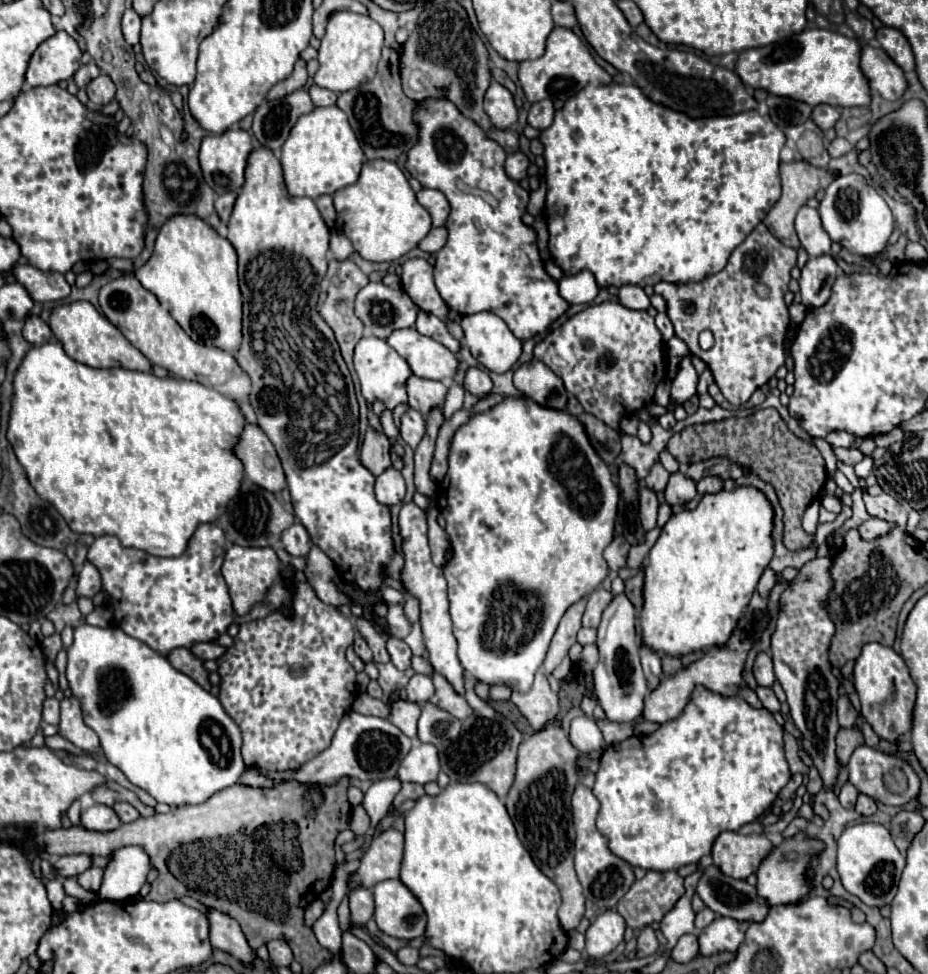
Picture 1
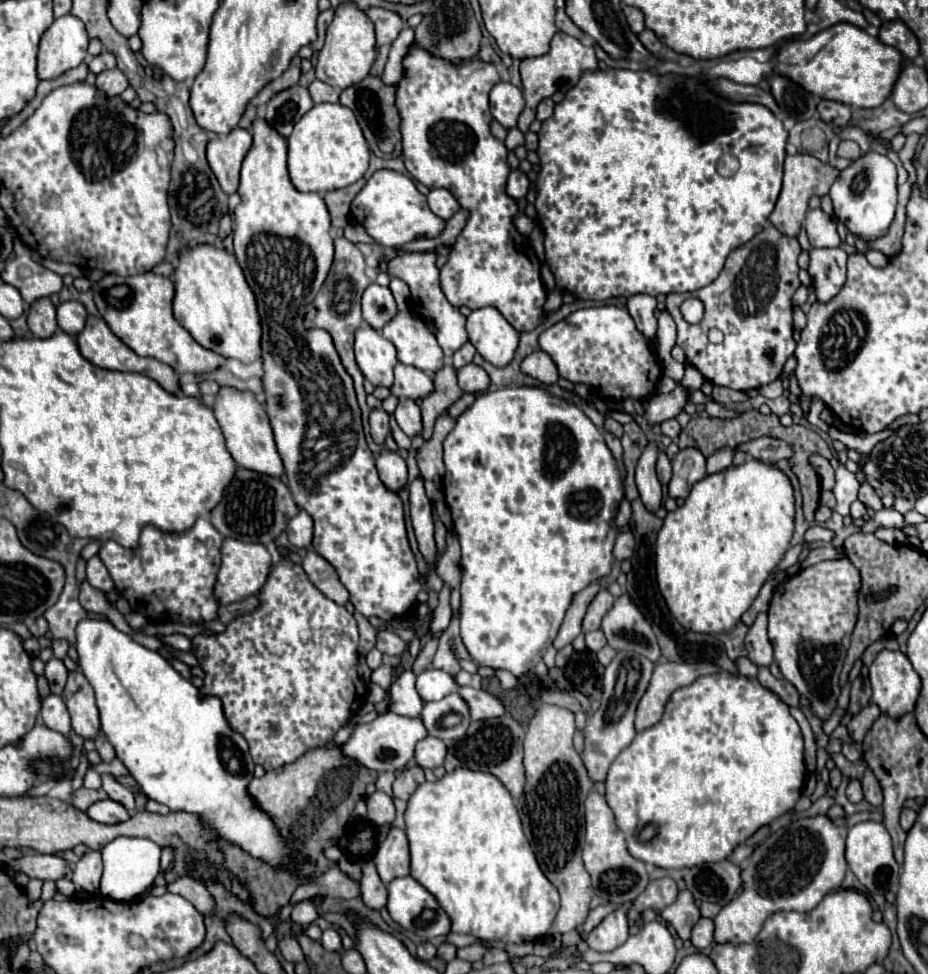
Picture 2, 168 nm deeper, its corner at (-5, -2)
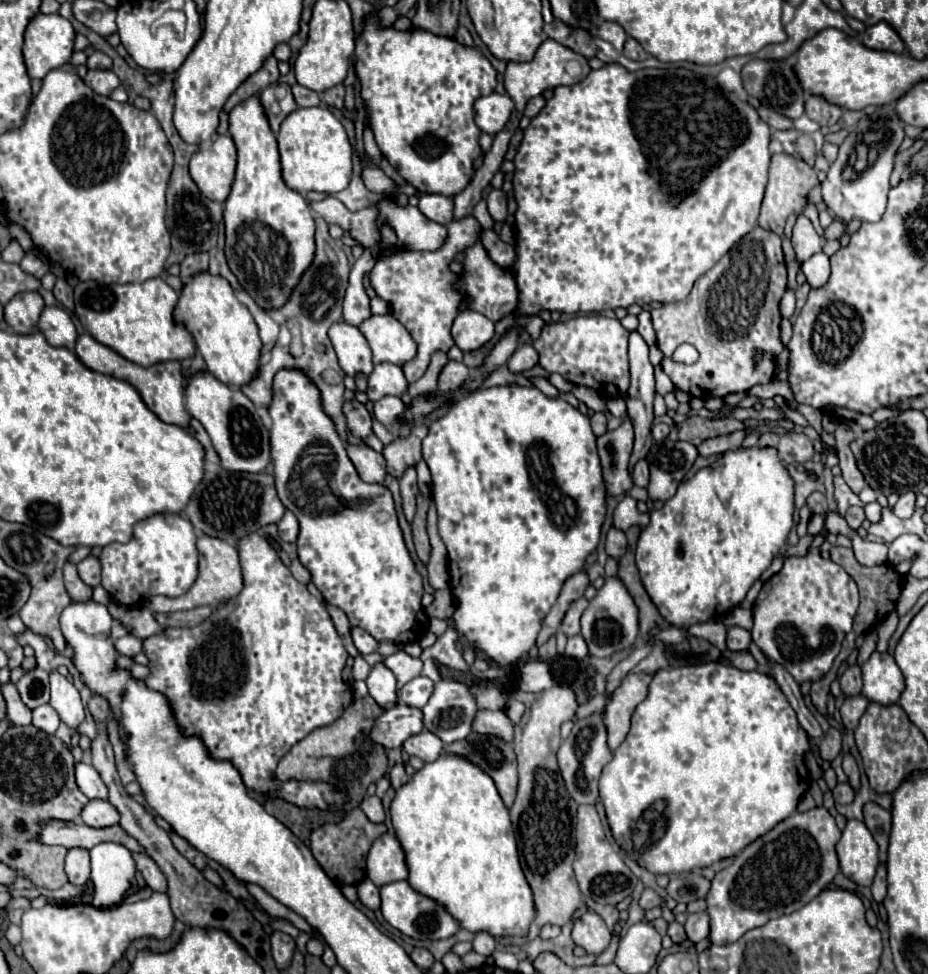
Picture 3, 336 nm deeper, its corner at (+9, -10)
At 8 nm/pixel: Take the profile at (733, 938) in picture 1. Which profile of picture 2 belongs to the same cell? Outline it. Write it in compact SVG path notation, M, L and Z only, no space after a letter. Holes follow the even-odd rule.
M828 816L792 820L786 828L772 832L742 868L742 892L730 900L714 918L716 942L750 942L762 930L764 920L780 910L808 912L816 908L826 892L840 888L846 874L844 858L846 828L836 826ZM812 886L812 888L810 888ZM774 896L774 898L772 898ZM812 898L812 906L810 906Z

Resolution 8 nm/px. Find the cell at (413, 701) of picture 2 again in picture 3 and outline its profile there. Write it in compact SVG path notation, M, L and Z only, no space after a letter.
M376 664L370 672L370 676L366 678L370 696L380 704L380 708L388 710L394 708L398 702L398 686L396 686L396 678L394 674L384 666L384 664Z

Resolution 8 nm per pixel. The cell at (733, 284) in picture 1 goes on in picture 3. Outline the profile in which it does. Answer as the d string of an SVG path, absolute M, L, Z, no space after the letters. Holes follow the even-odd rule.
M756 226L738 244L734 244L726 256L718 260L694 286L688 298L672 304L662 304L650 310L652 324L658 336L658 348L664 352L662 370L670 376L678 390L690 396L708 400L724 398L732 392L746 392L756 384L766 384L774 378L776 356L784 350L780 340L780 298L786 290L786 264L780 246L780 238ZM766 240L766 256L764 256ZM734 252L734 254L732 254ZM718 282L718 316L710 326L710 292ZM680 344L692 344L700 358L696 364L686 366L674 362L670 356ZM754 350L768 352L760 364L754 362Z

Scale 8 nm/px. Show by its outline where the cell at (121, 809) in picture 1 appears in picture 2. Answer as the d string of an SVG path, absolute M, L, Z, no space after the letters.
M102 774L102 788L104 788L104 792L106 792L112 800L120 802L120 804L126 806L128 810L134 810L134 794L132 794L124 784L120 784L116 776L112 776L112 774Z

